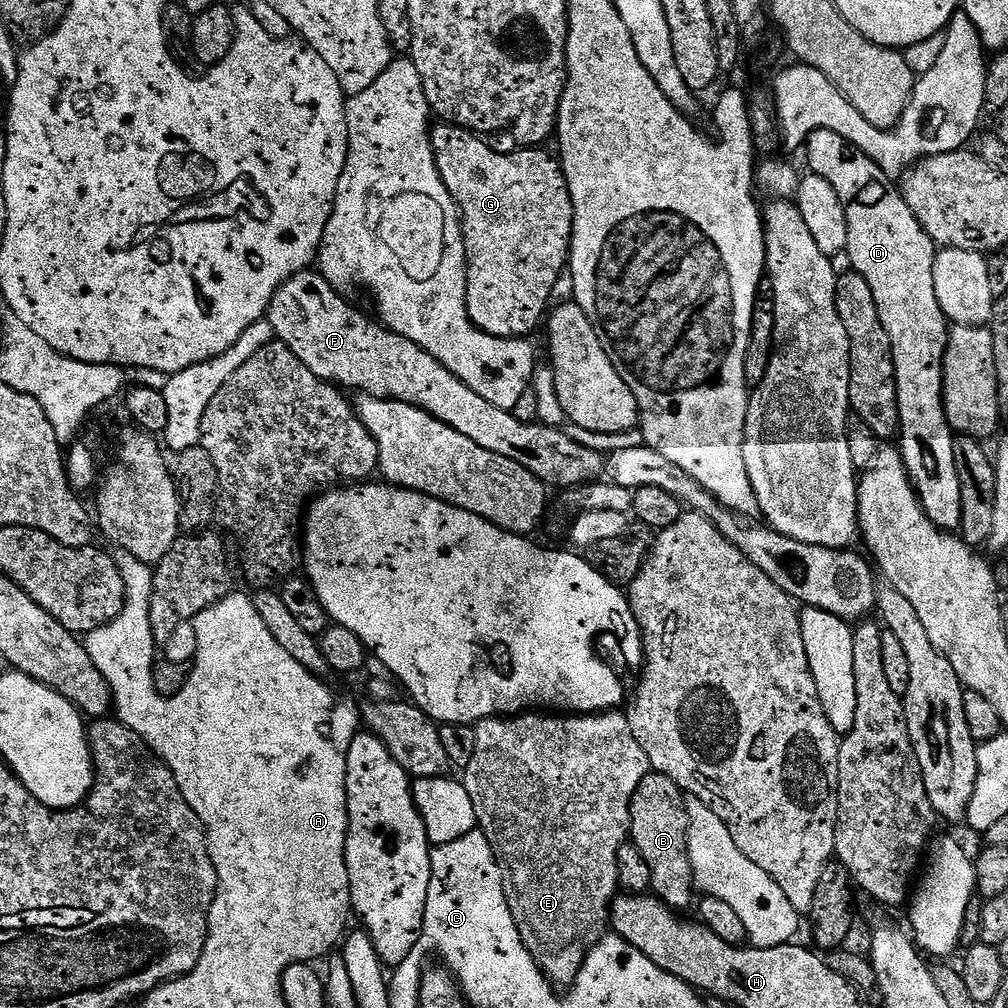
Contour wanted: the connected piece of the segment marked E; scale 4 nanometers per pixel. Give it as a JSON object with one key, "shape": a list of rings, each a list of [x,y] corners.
{"shape":[[[620,710],[595,714],[517,714],[507,718],[481,720],[475,725],[475,730],[474,759],[470,761],[470,766],[462,770],[462,782],[466,786],[466,794],[470,794],[470,802],[474,802],[479,831],[490,842],[496,855],[496,865],[504,875],[504,893],[514,918],[514,926],[526,950],[530,950],[534,962],[553,985],[570,986],[578,978],[589,950],[609,931],[610,909],[620,888],[618,850],[622,844],[629,843],[634,790],[638,790],[638,782],[642,782],[642,778],[646,778],[652,771],[652,764],[646,758],[646,750],[638,746],[627,715]]]}

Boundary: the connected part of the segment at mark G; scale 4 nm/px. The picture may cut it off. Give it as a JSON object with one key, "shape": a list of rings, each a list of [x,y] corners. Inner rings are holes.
{"shape":[[[447,122],[437,123],[431,133],[440,177],[454,198],[464,229],[470,318],[478,330],[491,336],[507,340],[531,337],[539,324],[541,327],[553,303],[552,291],[570,264],[572,199],[564,169],[553,153],[543,152],[540,146],[524,146],[516,150],[520,152],[495,152],[484,141],[487,139]]]}

